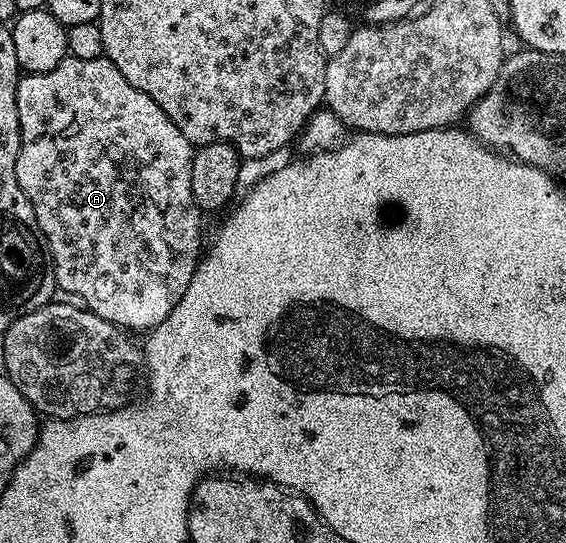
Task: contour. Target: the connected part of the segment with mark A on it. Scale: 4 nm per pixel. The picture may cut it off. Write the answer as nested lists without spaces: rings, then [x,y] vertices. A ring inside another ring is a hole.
[[[67,56],[60,64],[56,64],[56,68],[52,68],[52,72],[23,73],[16,88],[16,112],[20,116],[20,152],[16,156],[16,180],[20,188],[24,188],[24,196],[28,196],[28,200],[34,205],[40,232],[46,237],[50,259],[54,262],[57,289],[66,293],[63,295],[73,296],[75,299],[83,298],[78,300],[84,303],[85,309],[127,332],[153,330],[164,321],[168,312],[172,312],[172,308],[176,308],[180,296],[184,296],[184,288],[188,288],[204,250],[204,214],[192,196],[192,160],[195,147],[186,139],[184,132],[180,132],[180,128],[176,128],[176,124],[168,120],[164,108],[160,108],[160,104],[156,104],[152,96],[140,92],[140,88],[132,88],[132,84],[128,84],[128,80],[120,76],[120,72],[105,56],[96,60],[80,60]]]

